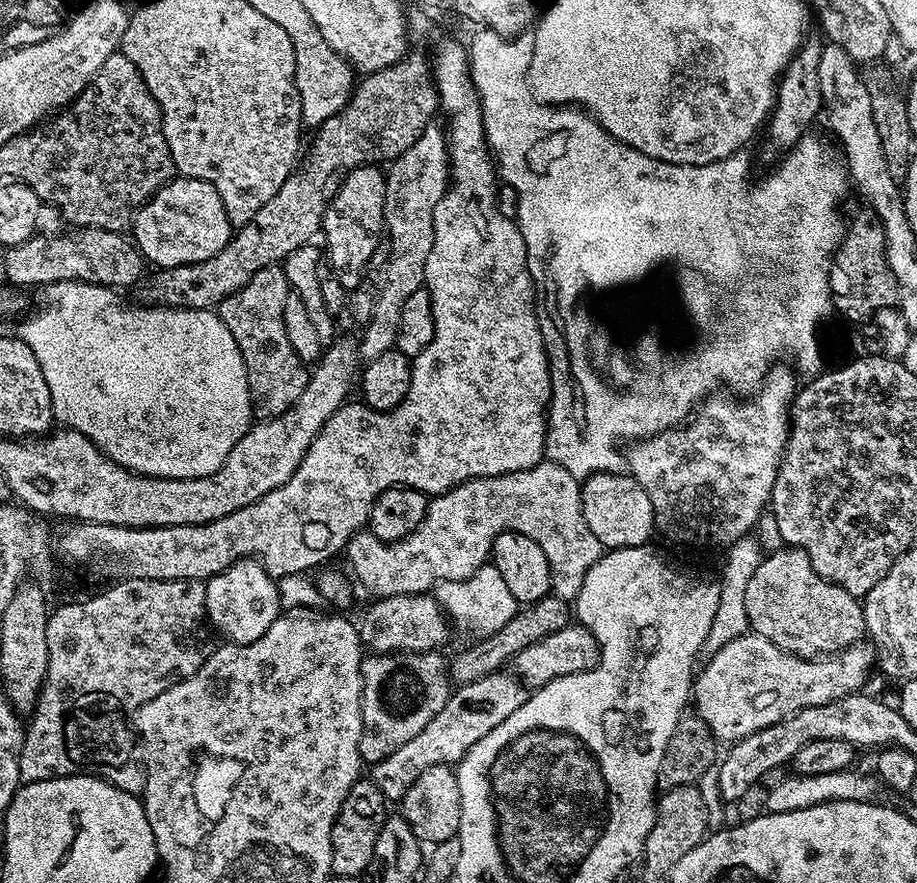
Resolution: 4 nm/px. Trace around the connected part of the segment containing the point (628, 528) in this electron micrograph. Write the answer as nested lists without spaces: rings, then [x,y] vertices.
[[[593,472],[580,485],[582,514],[586,518],[586,526],[590,526],[594,538],[598,538],[598,542],[608,550],[636,548],[645,543],[644,536],[653,535],[654,532],[650,498],[646,498],[644,491],[636,487],[635,480],[620,478],[619,473]]]

